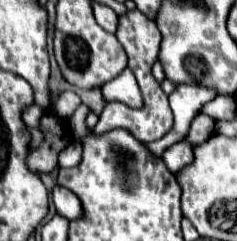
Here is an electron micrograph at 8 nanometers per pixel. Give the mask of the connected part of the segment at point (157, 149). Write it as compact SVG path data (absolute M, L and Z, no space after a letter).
M177 84L175 90L173 90L173 96L169 96L169 100L171 98L173 98L173 114L175 114L173 128L161 140L155 140L155 142L147 144L147 148L153 154L159 154L159 156L167 146L179 142L187 134L189 124L197 116L201 104L211 100L211 98L215 98L215 92L211 88L207 88L207 86Z

